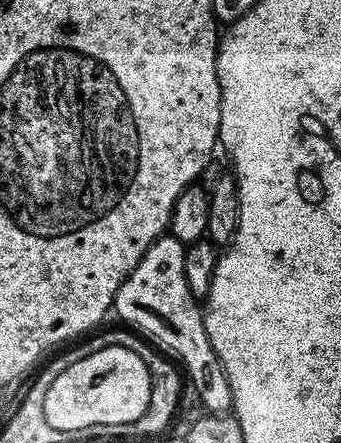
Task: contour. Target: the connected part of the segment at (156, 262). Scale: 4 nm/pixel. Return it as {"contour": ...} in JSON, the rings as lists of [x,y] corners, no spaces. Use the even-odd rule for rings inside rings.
{"contour":[[[164,235],[157,238],[149,251],[141,255],[137,267],[133,267],[129,276],[120,283],[113,313],[125,324],[148,333],[156,346],[164,345],[169,352],[175,353],[176,359],[187,368],[185,377],[199,396],[198,404],[207,413],[223,415],[232,408],[229,379],[221,359],[209,343],[200,302],[189,291],[185,279],[185,255],[186,248],[175,237]]]}

